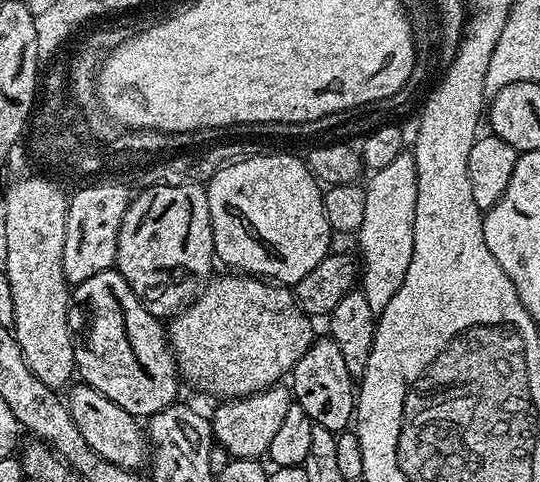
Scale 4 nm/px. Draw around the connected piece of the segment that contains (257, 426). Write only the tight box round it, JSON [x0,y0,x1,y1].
[211,382,294,460]

